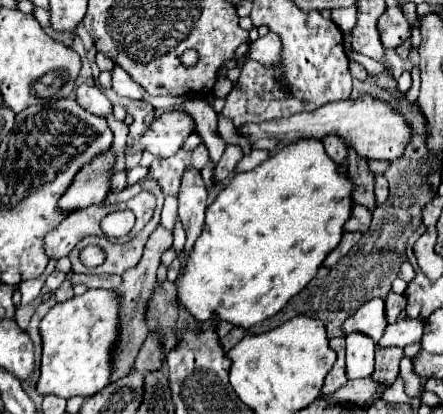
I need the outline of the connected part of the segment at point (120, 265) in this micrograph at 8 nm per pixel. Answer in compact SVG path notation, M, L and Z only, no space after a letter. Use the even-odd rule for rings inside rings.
M162 203L156 207L156 213L154 213L152 221L138 233L138 237L134 237L132 241L128 241L128 243L124 243L124 245L112 243L112 241L108 241L108 239L104 239L104 237L84 237L84 239L70 251L70 255L68 255L68 259L71 261L71 270L74 273L107 273L121 276L126 269L138 265L148 235L150 235L150 233L156 229L156 225L160 223L160 211L162 211ZM86 245L98 245L98 247L102 247L102 249L106 251L106 261L104 261L100 267L86 269L86 267L80 263L78 253L80 253Z

